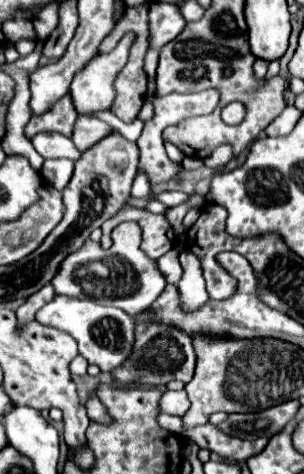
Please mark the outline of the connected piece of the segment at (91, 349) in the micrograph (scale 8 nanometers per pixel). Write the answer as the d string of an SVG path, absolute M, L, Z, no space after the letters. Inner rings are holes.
M56 295L50 303L46 303L38 313L36 321L44 323L46 327L54 327L60 331L66 331L74 337L78 343L78 353L92 365L98 365L100 371L108 373L116 369L124 359L128 357L128 351L132 349L134 341L134 319L116 307L104 307L98 305L92 299L78 299L78 297L66 297Z

